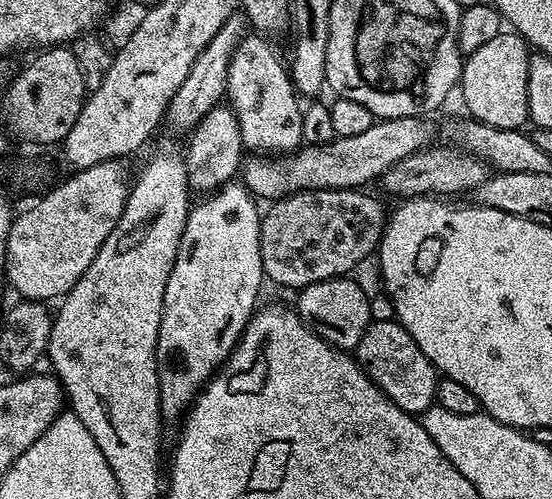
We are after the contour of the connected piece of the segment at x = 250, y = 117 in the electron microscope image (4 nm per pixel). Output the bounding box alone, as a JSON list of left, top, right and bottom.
[225,35,303,155]

